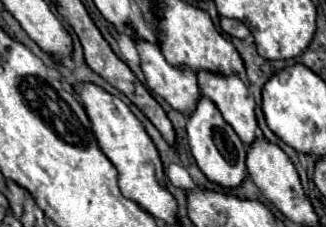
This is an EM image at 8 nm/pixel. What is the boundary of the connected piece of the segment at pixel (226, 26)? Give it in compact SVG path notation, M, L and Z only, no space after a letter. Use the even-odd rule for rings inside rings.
M220 19L220 27L222 27L222 31L224 33L228 33L228 35L232 35L232 37L238 37L238 39L246 39L248 35L250 35L250 31L248 31L248 27L244 25L244 23L240 23L240 21L236 21L236 19Z

